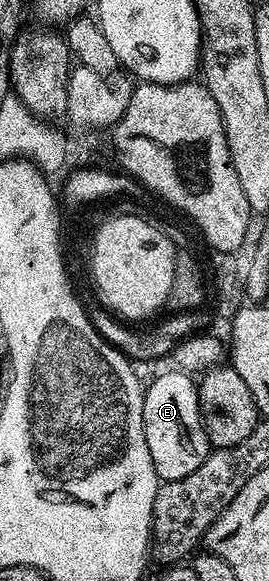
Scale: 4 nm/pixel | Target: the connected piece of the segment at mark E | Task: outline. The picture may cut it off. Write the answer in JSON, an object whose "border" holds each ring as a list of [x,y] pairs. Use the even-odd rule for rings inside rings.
{"border":[[[169,370],[168,374],[157,375],[143,392],[145,444],[149,444],[149,456],[153,456],[160,483],[181,480],[181,476],[197,472],[213,449],[203,427],[196,379],[184,370]]]}

